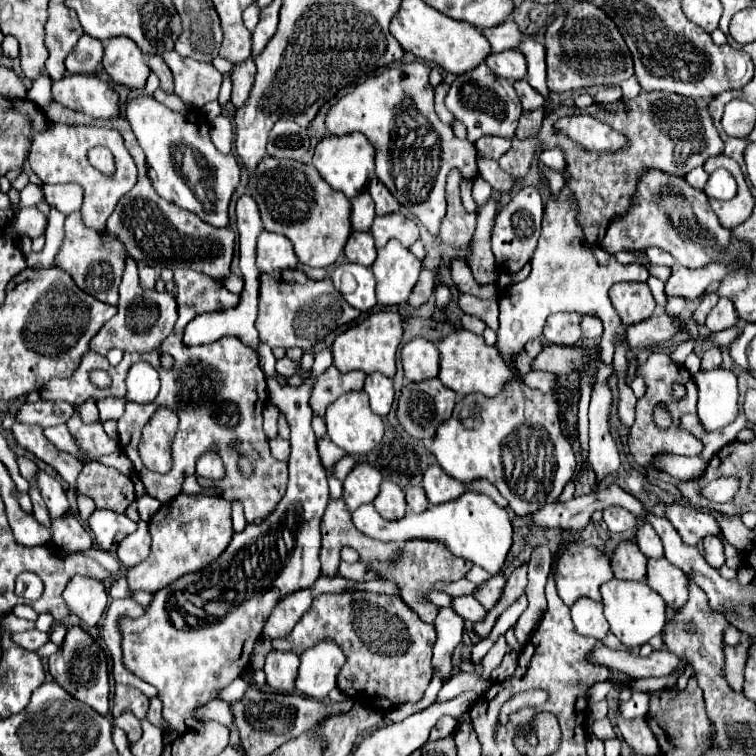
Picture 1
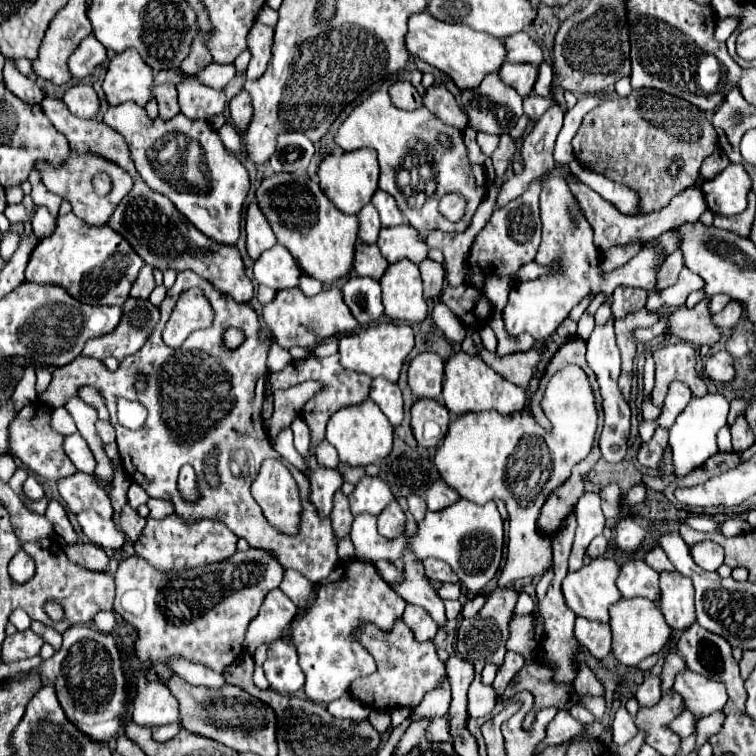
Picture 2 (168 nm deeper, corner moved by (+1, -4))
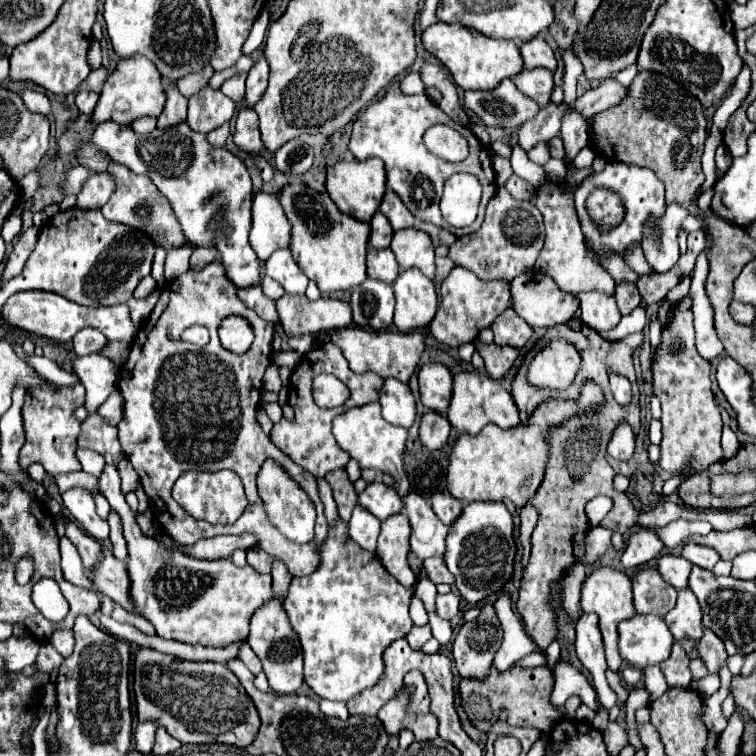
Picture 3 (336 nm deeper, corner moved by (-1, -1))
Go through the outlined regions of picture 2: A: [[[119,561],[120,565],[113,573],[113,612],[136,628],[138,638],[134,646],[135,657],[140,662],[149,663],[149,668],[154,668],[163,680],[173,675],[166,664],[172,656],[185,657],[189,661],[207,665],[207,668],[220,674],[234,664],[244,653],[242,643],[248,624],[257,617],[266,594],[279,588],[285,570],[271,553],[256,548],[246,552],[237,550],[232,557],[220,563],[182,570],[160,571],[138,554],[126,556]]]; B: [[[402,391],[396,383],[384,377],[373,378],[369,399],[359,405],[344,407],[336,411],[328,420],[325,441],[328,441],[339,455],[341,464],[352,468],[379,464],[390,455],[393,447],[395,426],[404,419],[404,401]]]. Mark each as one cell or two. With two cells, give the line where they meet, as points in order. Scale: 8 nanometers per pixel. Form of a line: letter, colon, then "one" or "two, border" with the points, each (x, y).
A: one
B: two, border (369, 398), (381, 412), (394, 426)

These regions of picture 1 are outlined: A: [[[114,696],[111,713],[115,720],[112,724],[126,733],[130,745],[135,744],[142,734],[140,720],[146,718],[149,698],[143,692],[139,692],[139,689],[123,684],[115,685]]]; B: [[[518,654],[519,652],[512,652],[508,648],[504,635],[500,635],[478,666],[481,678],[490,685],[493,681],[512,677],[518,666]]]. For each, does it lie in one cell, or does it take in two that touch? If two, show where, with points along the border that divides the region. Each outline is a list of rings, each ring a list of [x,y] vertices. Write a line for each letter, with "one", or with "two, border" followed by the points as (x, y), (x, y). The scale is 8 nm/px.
A: two, border (114, 718), (121, 712), (129, 710), (140, 719)
B: two, border (510, 651), (490, 673), (489, 675), (493, 680)

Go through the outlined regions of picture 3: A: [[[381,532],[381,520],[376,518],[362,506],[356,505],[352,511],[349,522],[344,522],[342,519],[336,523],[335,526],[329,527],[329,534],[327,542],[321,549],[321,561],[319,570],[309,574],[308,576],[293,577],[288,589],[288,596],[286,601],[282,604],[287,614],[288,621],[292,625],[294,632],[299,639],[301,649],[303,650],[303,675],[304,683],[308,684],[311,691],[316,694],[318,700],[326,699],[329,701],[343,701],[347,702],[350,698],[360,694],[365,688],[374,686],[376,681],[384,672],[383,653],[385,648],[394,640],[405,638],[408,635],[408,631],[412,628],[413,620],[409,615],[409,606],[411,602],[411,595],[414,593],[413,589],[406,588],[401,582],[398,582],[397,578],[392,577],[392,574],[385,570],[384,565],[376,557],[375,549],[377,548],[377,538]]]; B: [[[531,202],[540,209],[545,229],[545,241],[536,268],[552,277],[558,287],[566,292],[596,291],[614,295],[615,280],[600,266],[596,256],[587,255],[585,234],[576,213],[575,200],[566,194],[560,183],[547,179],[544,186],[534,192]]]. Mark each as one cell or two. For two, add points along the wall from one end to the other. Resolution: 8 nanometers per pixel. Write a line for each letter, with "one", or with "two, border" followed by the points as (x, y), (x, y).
A: two, border (347, 523), (346, 532), (348, 536), (363, 549), (374, 552)
B: one

